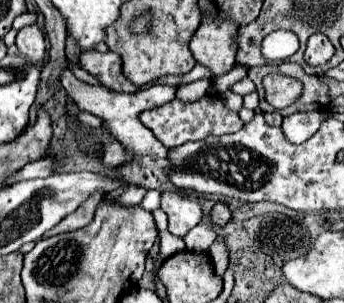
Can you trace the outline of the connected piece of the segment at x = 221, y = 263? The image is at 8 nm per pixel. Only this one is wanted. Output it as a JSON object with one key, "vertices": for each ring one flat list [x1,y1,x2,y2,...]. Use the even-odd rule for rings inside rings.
{"vertices":[[217,238,211,246,210,256,214,263,216,274,223,279,229,260,224,240]]}

